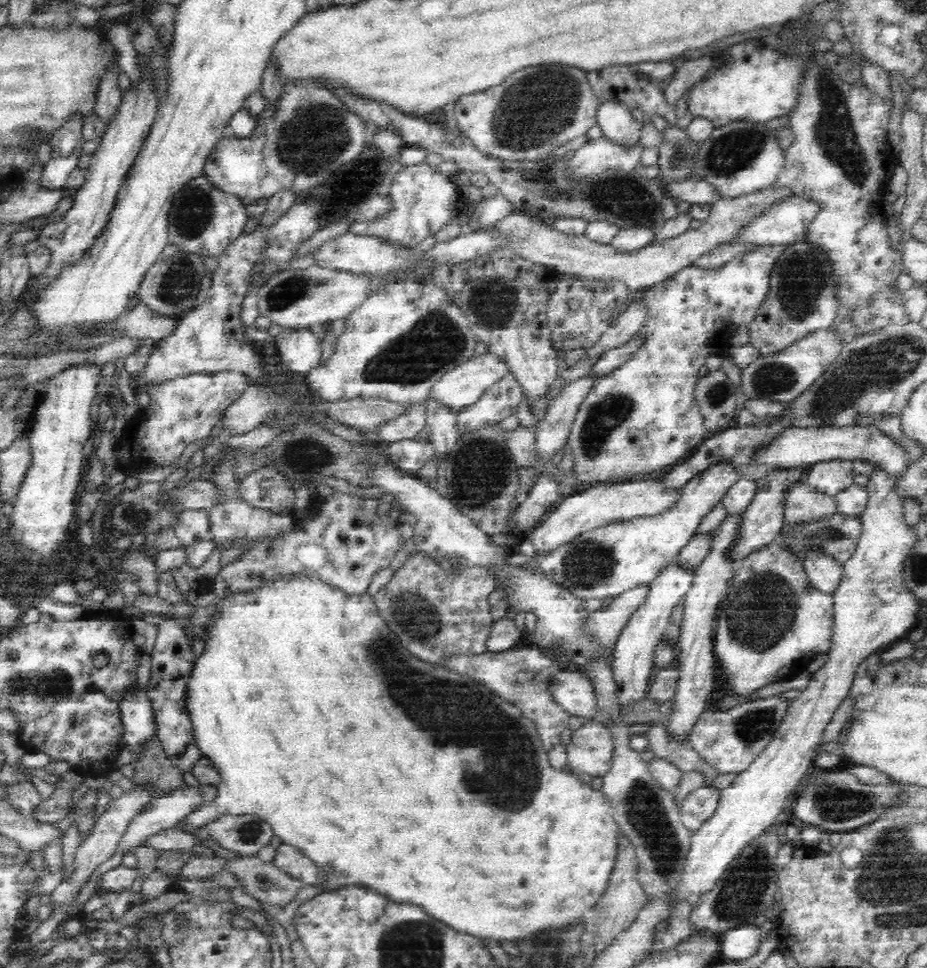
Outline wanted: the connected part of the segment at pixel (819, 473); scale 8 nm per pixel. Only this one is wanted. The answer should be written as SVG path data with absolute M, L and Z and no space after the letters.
M828 458L810 464L807 484L816 492L837 497L854 485L855 472L850 459Z

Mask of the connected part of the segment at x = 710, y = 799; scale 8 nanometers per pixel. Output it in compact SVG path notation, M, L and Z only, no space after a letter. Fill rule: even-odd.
M706 786L689 792L681 805L682 822L692 830L698 830L717 809L716 796Z

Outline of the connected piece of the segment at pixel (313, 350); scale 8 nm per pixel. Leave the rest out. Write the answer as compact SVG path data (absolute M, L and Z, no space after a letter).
M287 327L276 337L275 344L277 357L286 371L308 374L322 364L321 340L310 328Z

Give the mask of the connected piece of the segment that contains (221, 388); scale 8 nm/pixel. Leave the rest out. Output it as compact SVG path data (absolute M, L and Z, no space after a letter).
M230 369L176 374L172 378L162 378L144 386L143 389L150 394L148 404L141 411L128 414L126 428L112 448L112 462L108 464L98 456L97 444L84 462L75 494L74 510L84 506L86 500L81 502L81 497L90 496L92 492L102 492L110 486L110 482L123 480L143 464L148 464L152 469L174 465L190 444L204 439L217 426L221 413L246 387L246 379L239 370Z

